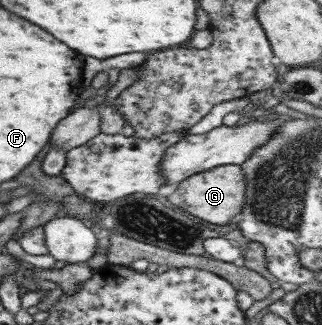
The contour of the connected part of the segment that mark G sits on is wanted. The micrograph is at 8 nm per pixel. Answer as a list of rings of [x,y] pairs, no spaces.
[[[223,165],[188,176],[166,191],[166,199],[197,219],[223,227],[237,218],[244,203],[245,182],[240,165]]]

